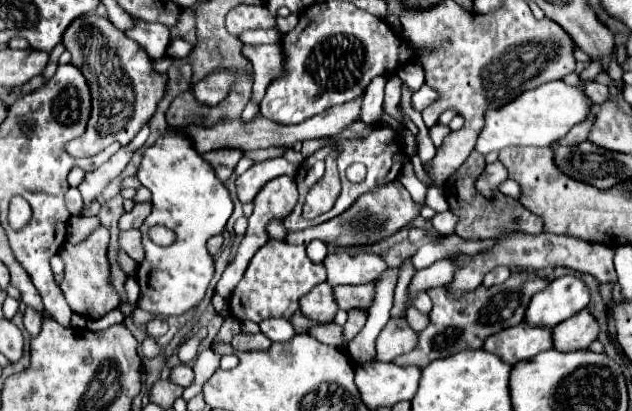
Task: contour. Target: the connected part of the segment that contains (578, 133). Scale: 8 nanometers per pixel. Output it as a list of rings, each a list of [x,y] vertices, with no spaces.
[[[591,110],[591,116],[587,116],[587,120],[583,120],[583,124],[575,124],[575,128],[571,128],[571,132],[565,138],[561,138],[559,144],[579,144],[579,142],[587,140],[593,122],[595,122],[595,110]]]

